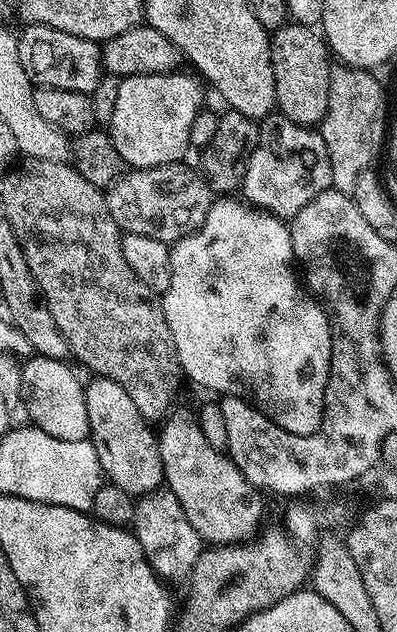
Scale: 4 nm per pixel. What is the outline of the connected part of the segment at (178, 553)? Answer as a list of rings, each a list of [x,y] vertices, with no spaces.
[[[150,491],[148,495],[140,495],[135,499],[133,533],[160,580],[171,585],[176,585],[182,579],[183,582],[190,580],[193,565],[197,565],[197,557],[201,557],[205,544],[197,529],[189,525],[189,517],[185,517],[181,501],[177,501],[171,491]]]

